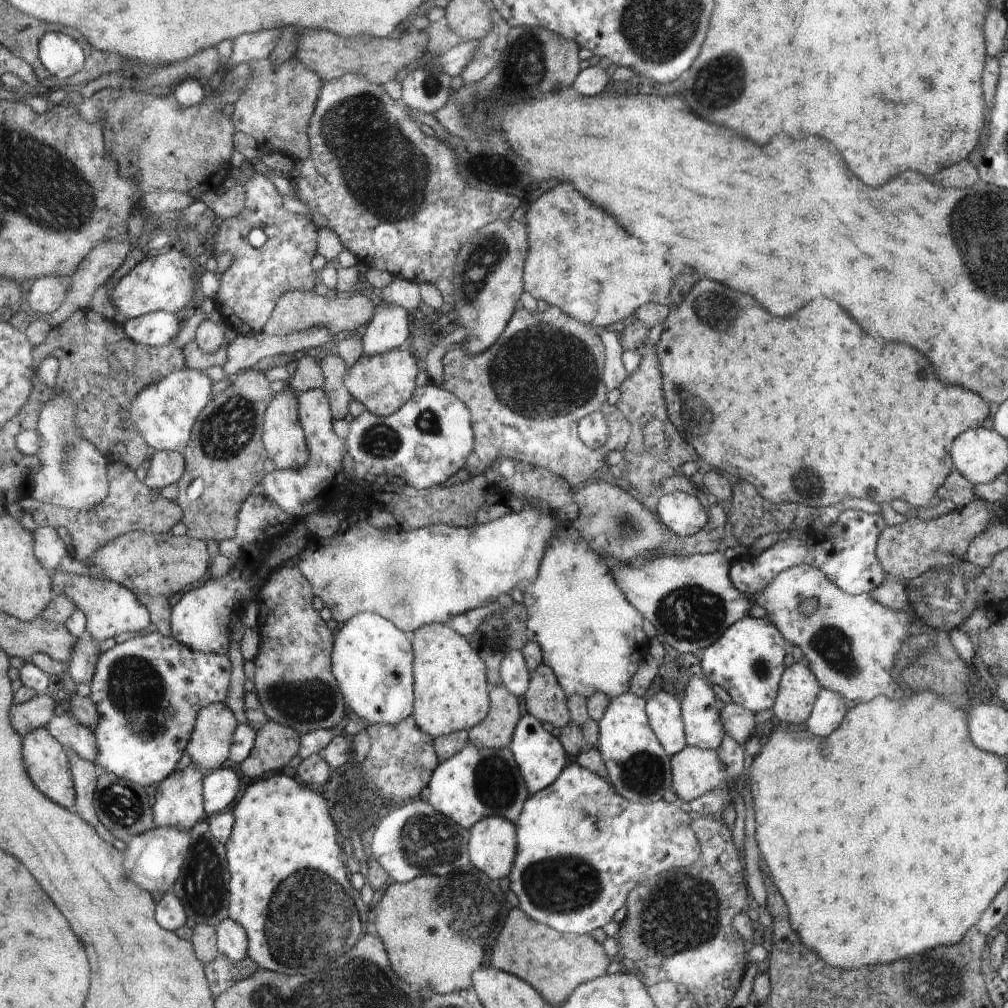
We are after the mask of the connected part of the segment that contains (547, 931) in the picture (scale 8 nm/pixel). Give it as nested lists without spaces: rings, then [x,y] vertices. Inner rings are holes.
[[[514,908],[510,910],[494,946],[491,966],[525,980],[551,1005],[562,1006],[583,982],[606,975],[610,958],[594,938],[561,933],[545,924],[530,920],[520,908]]]

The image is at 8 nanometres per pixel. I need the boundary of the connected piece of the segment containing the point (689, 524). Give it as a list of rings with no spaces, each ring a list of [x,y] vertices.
[[[683,491],[659,495],[656,512],[665,526],[679,537],[695,535],[709,521],[709,514],[700,506],[698,498]]]

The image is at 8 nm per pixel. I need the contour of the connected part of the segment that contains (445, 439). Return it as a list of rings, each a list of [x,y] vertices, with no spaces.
[[[430,382],[416,389],[414,396],[406,405],[390,417],[380,417],[370,411],[364,411],[349,423],[349,432],[345,438],[346,451],[354,459],[354,472],[358,481],[364,478],[370,484],[398,480],[403,485],[413,487],[440,486],[450,476],[464,468],[465,462],[475,446],[475,433],[471,421],[471,411],[457,395]]]

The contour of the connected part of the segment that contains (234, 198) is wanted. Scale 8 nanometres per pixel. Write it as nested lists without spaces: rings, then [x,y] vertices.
[[[240,182],[223,194],[214,189],[209,190],[203,194],[202,200],[216,212],[218,221],[239,217],[245,207],[245,185]]]

